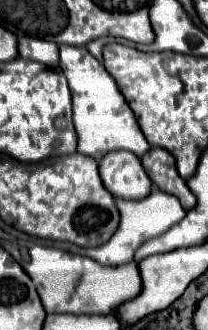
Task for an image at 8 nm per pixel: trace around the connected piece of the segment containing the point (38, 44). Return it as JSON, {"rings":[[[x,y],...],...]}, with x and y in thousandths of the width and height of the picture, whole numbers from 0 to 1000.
{"rings":[[[96,118],[87,124],[87,167],[144,185],[221,191],[240,203],[269,203],[288,173],[279,173],[279,136],[212,124],[212,118]]]}

